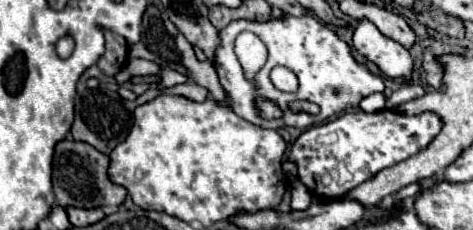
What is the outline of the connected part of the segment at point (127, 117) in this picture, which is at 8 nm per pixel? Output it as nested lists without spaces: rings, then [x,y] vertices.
[[[183,83],[183,85],[169,87],[169,89],[147,89],[135,101],[125,101],[119,97],[117,91],[81,87],[75,97],[75,123],[71,127],[71,135],[75,141],[85,141],[85,143],[93,145],[97,151],[109,155],[113,151],[113,147],[117,147],[117,143],[125,141],[125,137],[129,135],[129,127],[133,125],[135,107],[141,103],[147,103],[149,99],[155,99],[157,95],[183,95],[193,101],[205,101],[209,91],[205,91],[205,87],[197,87],[195,83]]]

